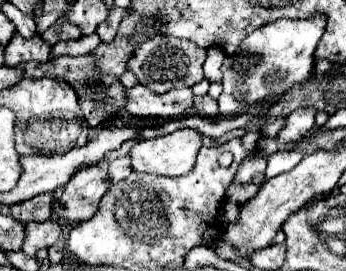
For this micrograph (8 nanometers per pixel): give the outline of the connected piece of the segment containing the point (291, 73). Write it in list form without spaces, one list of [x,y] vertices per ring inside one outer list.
[[[311,16],[307,20],[275,20],[263,28],[251,32],[239,52],[225,58],[223,70],[223,92],[219,96],[219,116],[235,116],[247,108],[271,100],[273,96],[285,94],[291,86],[305,82],[315,66],[315,48],[325,32],[327,16]]]

